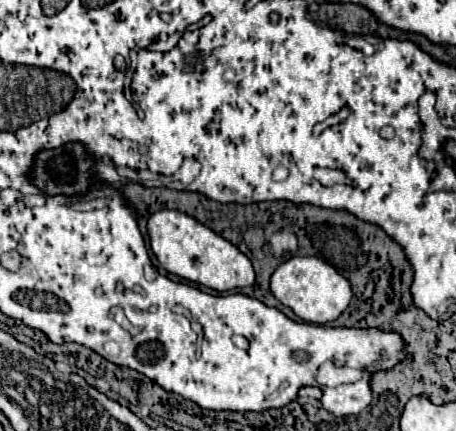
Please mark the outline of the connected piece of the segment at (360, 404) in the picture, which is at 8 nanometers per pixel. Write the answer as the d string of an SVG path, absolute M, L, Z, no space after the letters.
M370 375L365 376L352 385L342 387L322 387L322 405L334 415L356 415L366 409L372 401Z

